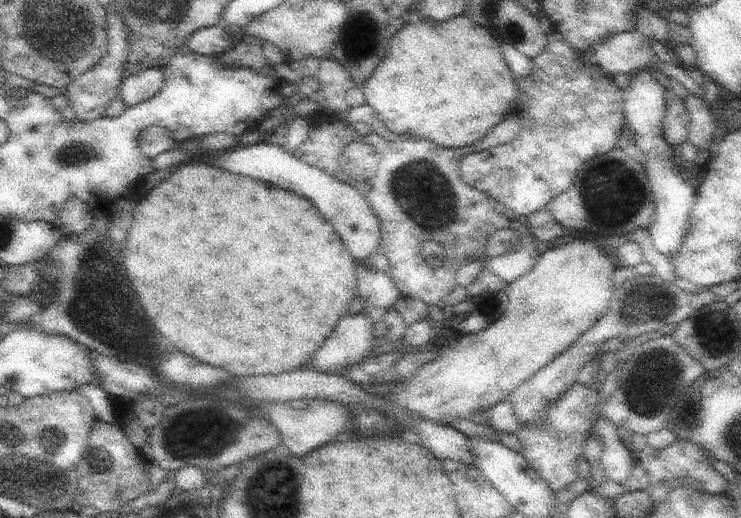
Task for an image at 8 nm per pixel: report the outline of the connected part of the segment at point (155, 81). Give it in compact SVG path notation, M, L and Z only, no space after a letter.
M145 68L138 74L123 79L119 95L131 107L154 98L162 90L165 80L161 68Z

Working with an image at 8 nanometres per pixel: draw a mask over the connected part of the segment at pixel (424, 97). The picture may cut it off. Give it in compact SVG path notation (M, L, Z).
M462 13L447 21L408 22L389 39L390 53L361 88L365 102L378 113L388 130L396 134L408 132L412 138L428 139L449 149L464 148L484 140L515 109L520 94L516 76L492 33L468 15Z

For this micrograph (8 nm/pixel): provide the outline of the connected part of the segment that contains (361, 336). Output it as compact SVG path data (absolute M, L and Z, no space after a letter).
M364 313L342 317L334 332L306 365L313 371L328 374L360 366L370 355L371 348L380 342L372 333L373 327L374 323Z

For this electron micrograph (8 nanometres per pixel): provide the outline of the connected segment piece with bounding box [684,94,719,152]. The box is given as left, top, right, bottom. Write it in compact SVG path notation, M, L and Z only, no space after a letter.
M691 94L684 100L691 116L688 141L711 152L712 140L719 127L715 116L700 97Z

